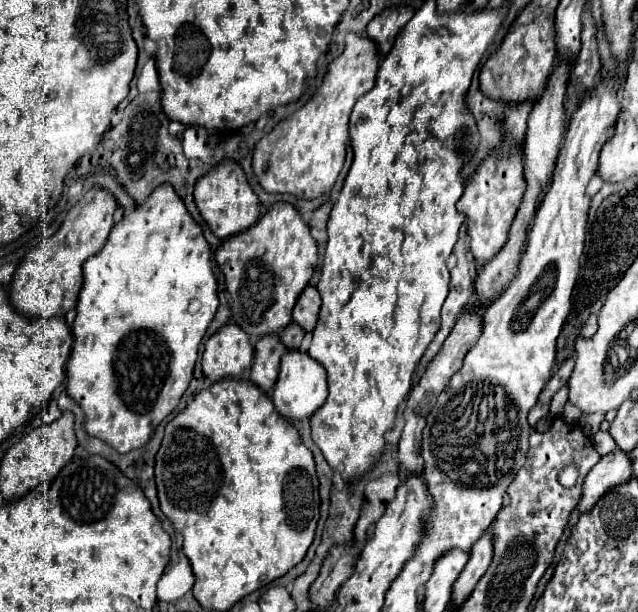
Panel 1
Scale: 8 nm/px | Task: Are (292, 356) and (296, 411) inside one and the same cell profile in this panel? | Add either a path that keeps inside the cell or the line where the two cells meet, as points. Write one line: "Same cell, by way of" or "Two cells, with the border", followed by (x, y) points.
Same cell, by way of (301, 406)

